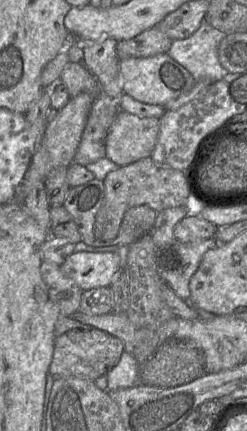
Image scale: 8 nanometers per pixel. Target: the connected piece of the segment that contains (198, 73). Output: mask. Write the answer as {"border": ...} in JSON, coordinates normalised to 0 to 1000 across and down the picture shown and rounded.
{"border":[[[822,46],[769,86],[696,95],[676,123],[773,169],[794,188],[846,183],[879,190],[923,172],[883,135],[883,107],[915,84]]]}

